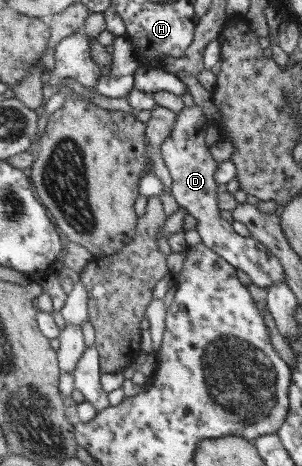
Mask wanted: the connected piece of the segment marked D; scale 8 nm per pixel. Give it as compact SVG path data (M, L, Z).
M197 105L185 106L177 115L169 137L159 150L172 176L173 198L198 219L197 229L202 235L203 243L222 255L232 266L247 272L256 286L268 289L285 282L280 259L263 242L238 233L232 223L220 216L218 190L222 187L217 181L219 161L212 156L210 146L204 138L208 126L212 125L212 121L206 118L206 110Z

